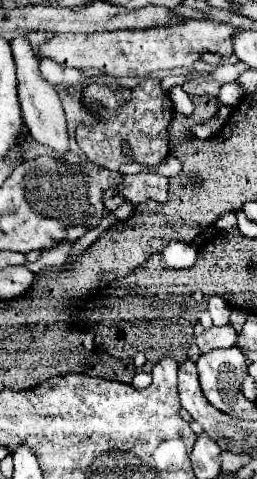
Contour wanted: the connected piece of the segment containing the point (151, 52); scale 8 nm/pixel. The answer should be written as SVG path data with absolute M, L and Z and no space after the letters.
M182 21L170 25L154 25L144 31L110 31L110 33L64 33L54 35L36 49L40 59L50 57L60 65L70 65L76 69L94 67L114 77L148 77L154 71L166 71L176 67L192 67L200 61L202 53L218 53L230 57L234 53L232 37L238 31L232 25L218 21Z

